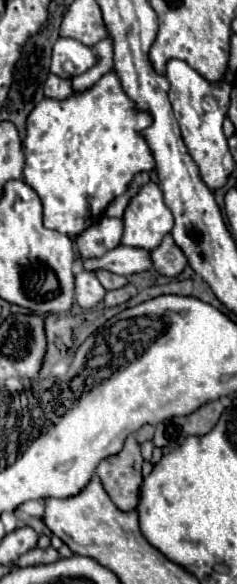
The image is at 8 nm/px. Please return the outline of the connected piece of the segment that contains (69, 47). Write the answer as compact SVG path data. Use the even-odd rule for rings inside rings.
M57 39L53 47L51 73L63 77L75 77L85 73L89 67L97 63L97 55L83 43L75 39Z

